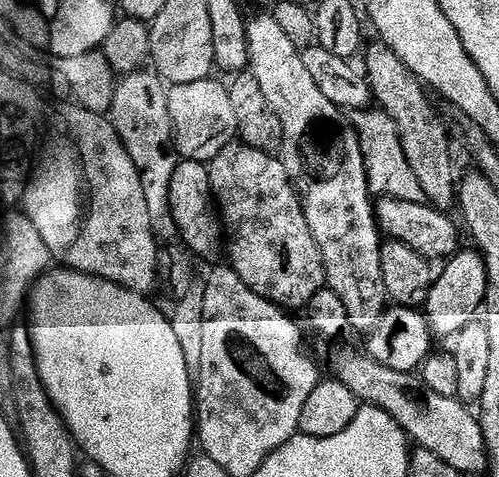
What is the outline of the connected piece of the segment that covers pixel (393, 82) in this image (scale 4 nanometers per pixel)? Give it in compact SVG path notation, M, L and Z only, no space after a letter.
M374 41L369 47L370 44L364 51L364 78L370 84L370 93L377 106L399 133L404 156L420 183L420 189L423 190L423 200L439 209L453 208L456 203L456 174L454 175L454 163L450 160L452 140L443 116L434 112L427 88L419 83L416 76L406 68L404 61L400 61L400 57L396 57L396 53L388 49L386 43Z

